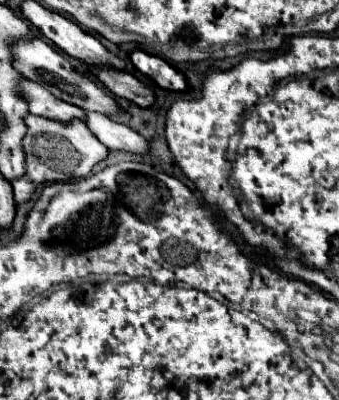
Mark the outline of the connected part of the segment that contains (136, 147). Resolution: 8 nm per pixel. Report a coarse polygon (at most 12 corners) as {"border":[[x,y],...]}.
{"border":[[87,113],[87,127],[109,149],[149,153],[127,125]]}

